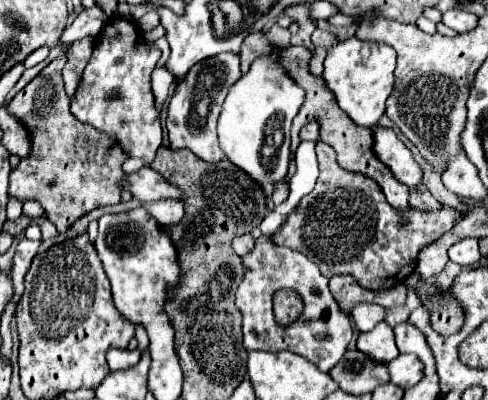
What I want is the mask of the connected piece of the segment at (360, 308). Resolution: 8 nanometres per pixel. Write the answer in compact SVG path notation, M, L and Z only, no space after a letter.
M360 303L352 307L352 319L360 331L370 331L374 329L380 321L386 319L386 309L374 303Z

